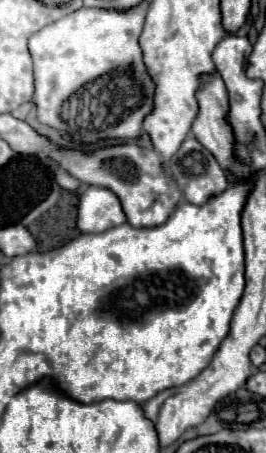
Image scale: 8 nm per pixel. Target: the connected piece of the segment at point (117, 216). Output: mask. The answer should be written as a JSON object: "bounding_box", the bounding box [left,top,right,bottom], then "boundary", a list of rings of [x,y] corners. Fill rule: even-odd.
{"bounding_box":[77,186,125,234],"boundary":[[[89,186],[79,202],[77,226],[81,232],[99,234],[113,226],[125,224],[125,212],[121,210],[121,202],[109,188]]]}

